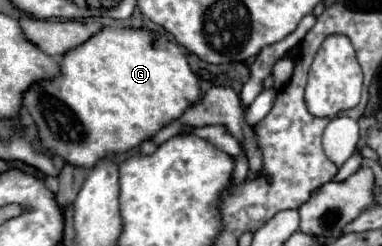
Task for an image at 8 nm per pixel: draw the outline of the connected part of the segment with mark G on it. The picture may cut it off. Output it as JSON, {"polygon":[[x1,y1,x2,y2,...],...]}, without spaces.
{"polygon":[[105,27,91,41,65,53,59,65,61,77,35,83,23,105,37,123,39,143,81,169,139,147,201,101,199,79,179,45,151,31]]}

